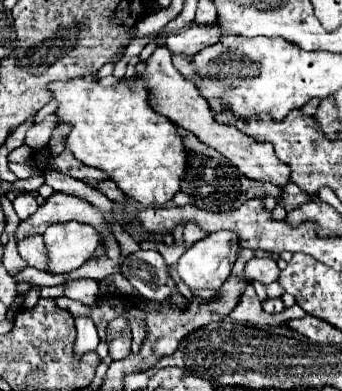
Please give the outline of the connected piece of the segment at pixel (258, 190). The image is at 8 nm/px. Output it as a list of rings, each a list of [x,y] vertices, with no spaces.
[[[177,127],[177,133],[183,137],[183,145],[187,151],[187,171],[181,181],[181,191],[187,193],[199,209],[205,209],[205,211],[225,211],[227,209],[227,211],[231,211],[231,209],[241,207],[249,199],[265,199],[269,195],[277,203],[283,203],[287,211],[291,211],[311,199],[295,183],[287,183],[285,187],[279,187],[275,183],[249,179],[249,177],[241,175],[241,171],[237,171],[237,167],[233,167],[233,163],[229,163],[229,159],[225,159],[219,151],[211,149],[209,145],[201,143],[193,133],[187,133],[183,127]]]

